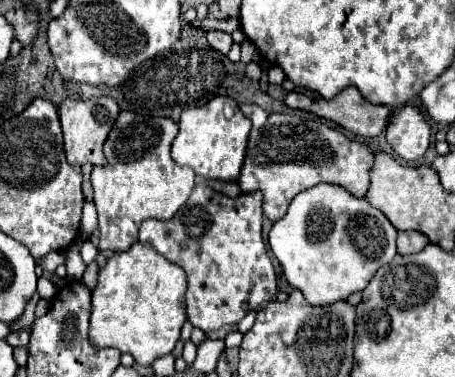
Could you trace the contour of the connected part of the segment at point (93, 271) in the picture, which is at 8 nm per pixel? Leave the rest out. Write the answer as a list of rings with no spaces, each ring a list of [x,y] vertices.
[[[96,262],[87,265],[87,269],[85,269],[85,273],[83,273],[83,283],[85,283],[89,289],[93,289],[93,287],[97,285],[98,272],[99,266]]]

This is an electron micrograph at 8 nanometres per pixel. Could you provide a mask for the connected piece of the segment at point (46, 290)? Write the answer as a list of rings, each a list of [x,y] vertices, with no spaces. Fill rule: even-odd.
[[[39,277],[39,287],[37,287],[37,291],[41,293],[43,299],[50,301],[55,296],[57,290],[47,277]]]

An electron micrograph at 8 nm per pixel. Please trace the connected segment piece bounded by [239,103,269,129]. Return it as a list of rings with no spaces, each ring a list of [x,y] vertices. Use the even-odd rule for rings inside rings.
[[[247,103],[247,105],[241,105],[239,109],[243,111],[245,117],[251,119],[253,129],[261,129],[261,125],[265,125],[265,121],[267,121],[267,117],[269,117],[269,113],[263,111],[259,105],[251,105],[251,103]]]

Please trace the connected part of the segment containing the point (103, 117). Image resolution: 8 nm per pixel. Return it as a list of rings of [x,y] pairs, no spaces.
[[[93,97],[87,101],[73,101],[65,99],[59,105],[59,121],[63,129],[63,139],[65,139],[65,155],[71,165],[105,165],[105,155],[103,155],[103,143],[119,115],[119,107],[111,97]]]

